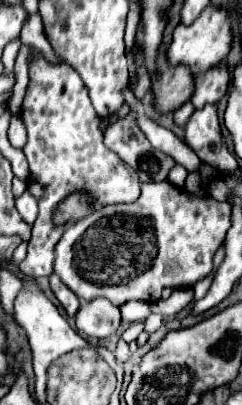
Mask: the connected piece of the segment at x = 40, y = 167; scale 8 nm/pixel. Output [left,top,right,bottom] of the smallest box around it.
[19,55,141,279]

